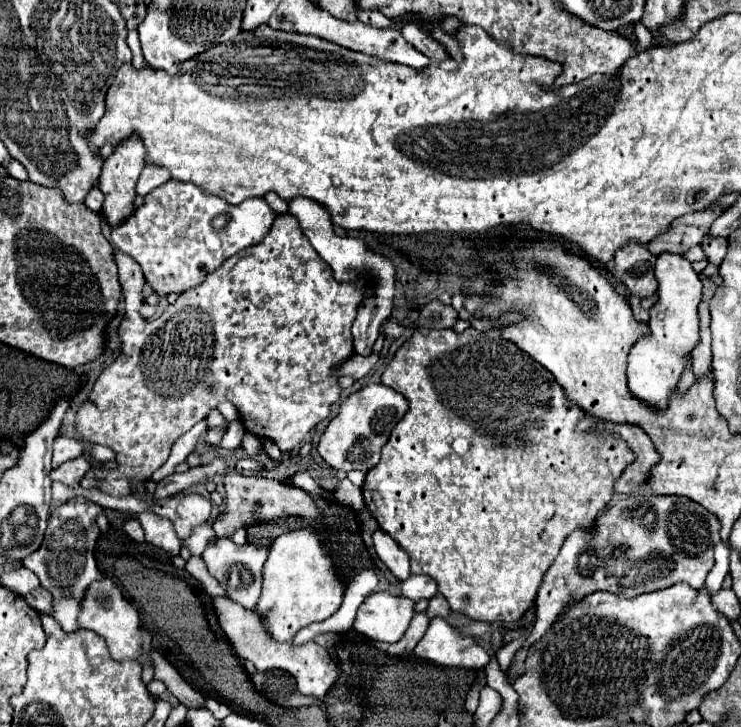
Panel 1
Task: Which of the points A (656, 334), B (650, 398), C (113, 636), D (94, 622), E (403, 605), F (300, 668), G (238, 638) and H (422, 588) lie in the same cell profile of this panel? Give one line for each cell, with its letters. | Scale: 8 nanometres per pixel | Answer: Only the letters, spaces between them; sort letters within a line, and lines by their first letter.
A B
C D
E
F G
H

